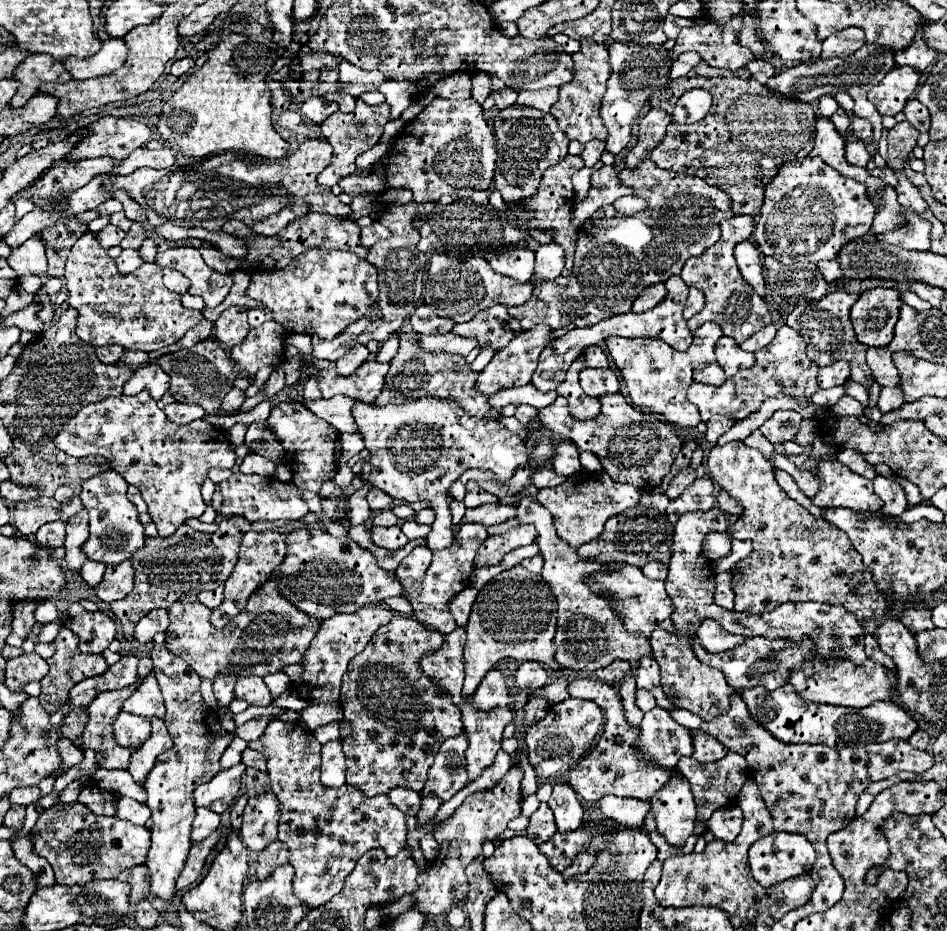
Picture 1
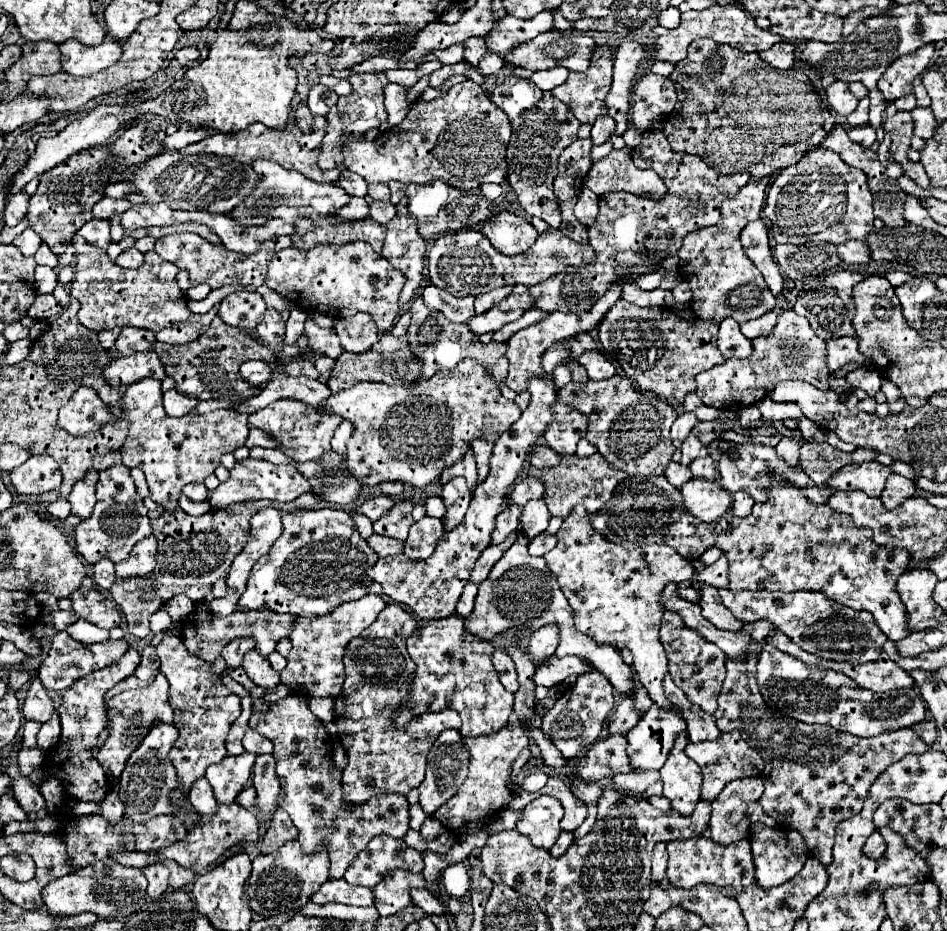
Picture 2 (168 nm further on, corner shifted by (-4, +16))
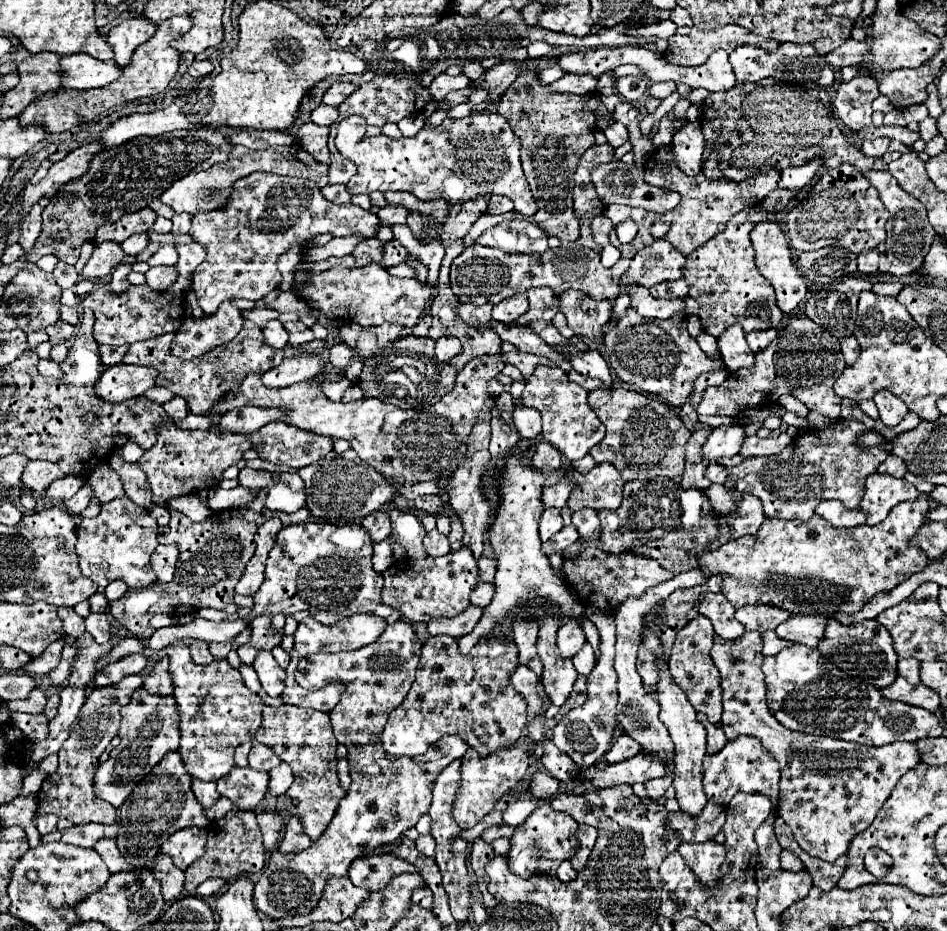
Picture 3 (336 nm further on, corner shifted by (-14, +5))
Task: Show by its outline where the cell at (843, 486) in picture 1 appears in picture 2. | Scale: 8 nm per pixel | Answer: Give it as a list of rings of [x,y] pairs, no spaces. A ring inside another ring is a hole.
[[[862,462],[862,464],[848,464],[840,468],[832,480],[830,486],[836,490],[862,490],[864,494],[872,498],[880,498],[880,492],[884,490],[886,478],[892,474],[892,470],[880,462]]]

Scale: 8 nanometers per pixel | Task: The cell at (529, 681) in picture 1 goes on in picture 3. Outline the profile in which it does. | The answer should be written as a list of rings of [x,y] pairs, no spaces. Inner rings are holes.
[[[572,619],[566,621],[558,629],[558,651],[560,651],[560,657],[562,659],[574,657],[580,651],[580,647],[584,645],[584,641],[586,641],[586,637],[584,637],[584,631],[580,629],[580,625],[572,623]]]

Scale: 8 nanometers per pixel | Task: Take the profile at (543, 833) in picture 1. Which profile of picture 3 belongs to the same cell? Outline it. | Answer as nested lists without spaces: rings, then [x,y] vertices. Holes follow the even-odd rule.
[[[540,801],[540,805],[530,813],[530,817],[512,835],[512,849],[508,853],[510,871],[520,877],[528,877],[532,873],[556,875],[556,867],[564,859],[570,859],[574,855],[576,827],[578,823],[568,813],[554,811],[548,801]]]

